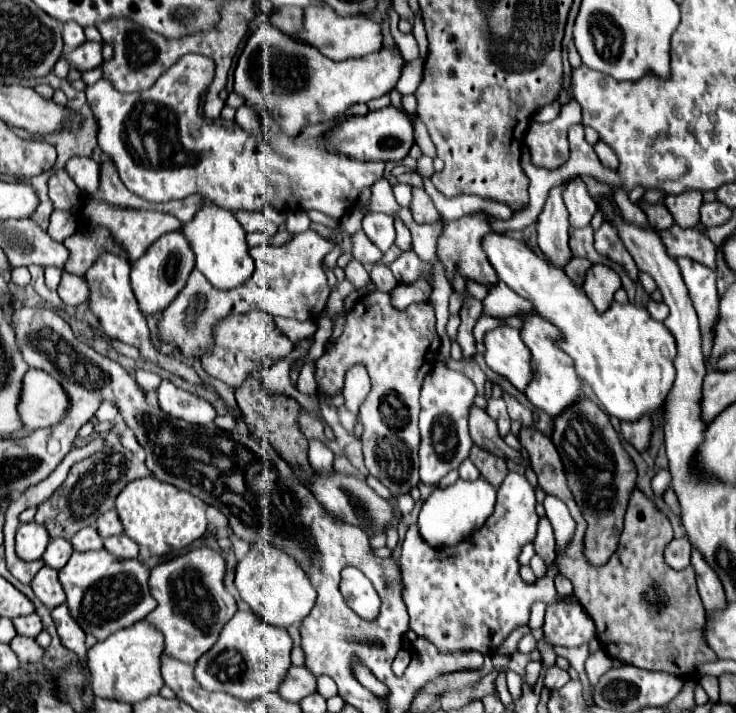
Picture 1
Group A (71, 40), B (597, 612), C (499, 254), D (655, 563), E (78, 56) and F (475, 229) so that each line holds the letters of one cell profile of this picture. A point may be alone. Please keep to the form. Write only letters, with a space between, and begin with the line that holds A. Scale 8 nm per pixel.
A
B D
C
E
F

